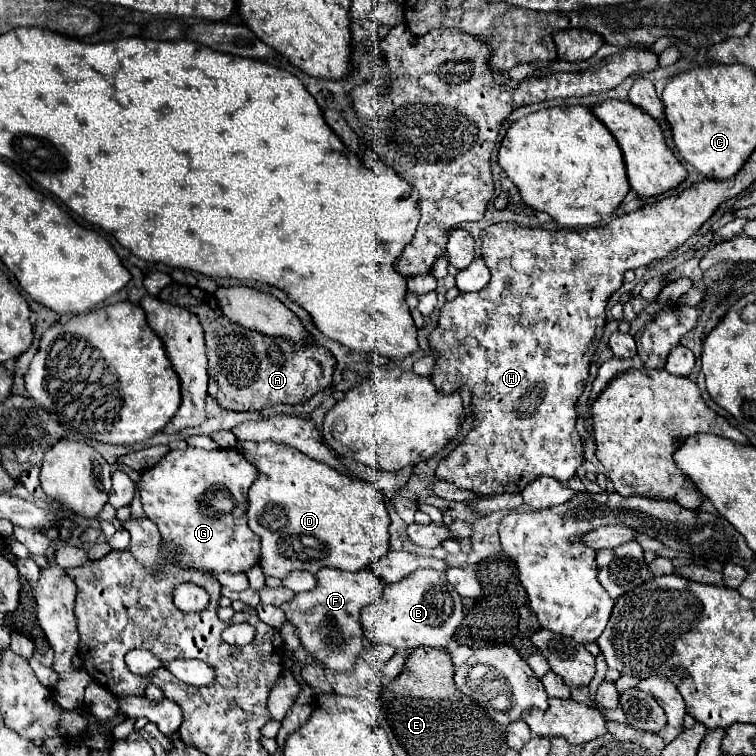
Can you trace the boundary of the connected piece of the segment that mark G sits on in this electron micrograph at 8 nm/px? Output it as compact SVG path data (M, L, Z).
M185 448L143 470L137 488L145 516L157 524L165 544L177 546L183 568L245 574L259 562L259 540L247 526L247 490L255 478L255 466L235 448Z

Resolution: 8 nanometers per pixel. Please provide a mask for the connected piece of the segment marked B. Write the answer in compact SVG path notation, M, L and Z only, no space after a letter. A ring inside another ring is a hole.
M433 570L413 572L407 580L387 584L381 600L363 610L361 624L365 636L375 644L389 644L397 650L413 650L417 646L431 646L447 650L453 642L455 630L463 620L463 604L453 586L445 580L445 574Z

